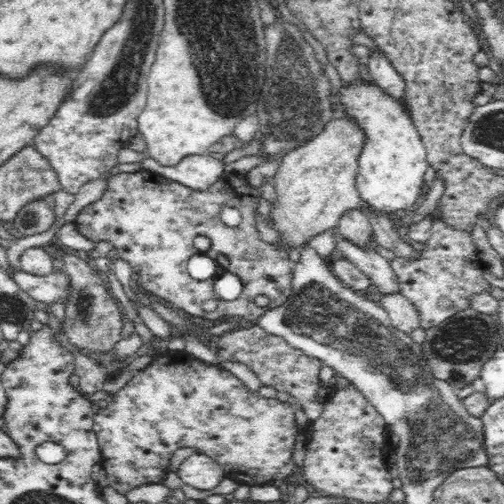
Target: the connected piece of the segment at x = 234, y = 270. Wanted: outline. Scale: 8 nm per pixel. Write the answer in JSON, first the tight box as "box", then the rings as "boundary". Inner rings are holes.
{"box":[73,168,295,322],"boundary":[[[142,168],[142,170],[133,174],[121,173],[118,174],[118,176],[114,176],[114,178],[108,182],[108,188],[104,190],[104,196],[102,196],[100,200],[88,204],[88,206],[78,214],[76,221],[73,223],[76,224],[78,233],[84,237],[88,237],[92,242],[102,242],[102,240],[104,240],[104,242],[110,242],[113,248],[118,251],[119,258],[126,260],[126,262],[132,266],[133,270],[138,273],[136,285],[143,291],[149,292],[151,297],[158,298],[163,303],[171,305],[174,309],[180,308],[180,310],[184,310],[184,312],[192,316],[200,316],[202,318],[208,318],[208,320],[242,317],[246,322],[256,322],[265,312],[272,311],[273,308],[276,307],[281,307],[289,298],[293,290],[292,282],[295,262],[290,260],[290,256],[284,247],[280,249],[276,243],[260,242],[262,250],[266,250],[266,274],[264,274],[264,264],[262,264],[262,276],[254,276],[254,258],[250,258],[250,250],[244,252],[244,244],[246,244],[246,242],[252,244],[252,246],[258,246],[258,244],[254,242],[254,236],[250,236],[250,224],[252,224],[252,222],[250,222],[250,216],[246,216],[246,212],[254,212],[254,196],[252,196],[252,208],[248,208],[244,202],[238,200],[238,208],[242,210],[241,214],[244,214],[244,216],[242,216],[241,223],[234,228],[230,228],[230,226],[226,226],[224,223],[217,224],[217,222],[222,222],[222,220],[219,219],[220,216],[218,212],[214,212],[214,216],[212,216],[212,218],[214,218],[212,222],[215,224],[208,224],[208,226],[202,226],[202,224],[198,226],[194,214],[190,216],[188,212],[186,212],[186,214],[182,212],[184,218],[180,218],[180,222],[182,222],[180,226],[184,226],[184,230],[182,230],[182,232],[174,232],[174,220],[176,220],[176,218],[174,218],[174,198],[178,200],[178,208],[184,208],[184,210],[186,210],[186,208],[188,208],[188,200],[190,200],[190,198],[194,200],[194,198],[198,198],[198,196],[200,196],[200,200],[202,200],[202,194],[200,194],[200,192],[191,190],[161,175],[152,174],[152,172],[148,172],[145,168]],[[198,235],[206,235],[210,238],[211,247],[205,253],[212,257],[214,261],[216,261],[216,256],[226,256],[226,258],[228,258],[228,266],[218,265],[216,275],[212,276],[213,278],[208,281],[196,281],[187,274],[187,260],[190,256],[194,256],[200,252],[192,243],[192,240]],[[224,272],[235,274],[244,284],[244,290],[242,290],[240,297],[230,302],[220,300],[214,291],[215,280]],[[258,295],[266,295],[270,299],[270,303],[262,307],[257,306],[255,299]]]}

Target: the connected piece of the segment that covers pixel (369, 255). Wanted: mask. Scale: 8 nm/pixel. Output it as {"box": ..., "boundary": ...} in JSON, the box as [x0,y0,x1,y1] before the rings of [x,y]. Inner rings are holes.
{"box":[334,232,400,295],"boundary":[[[338,232],[334,236],[334,243],[338,254],[356,265],[357,270],[366,273],[372,285],[382,295],[392,295],[400,292],[397,276],[391,267],[391,262],[382,257],[374,248],[360,248],[349,240],[341,238]]]}

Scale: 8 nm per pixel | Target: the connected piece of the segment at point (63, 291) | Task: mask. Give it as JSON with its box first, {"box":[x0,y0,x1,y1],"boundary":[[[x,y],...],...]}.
{"box":[11,270,71,305],"boundary":[[[21,270],[16,271],[11,279],[31,298],[46,305],[51,305],[58,301],[66,304],[69,298],[71,285],[68,275],[63,271],[38,276]]]}

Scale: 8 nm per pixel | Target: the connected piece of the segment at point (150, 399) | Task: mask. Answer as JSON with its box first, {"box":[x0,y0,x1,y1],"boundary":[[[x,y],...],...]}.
{"box":[93,351,303,494],"boundary":[[[168,351],[152,360],[152,362],[129,380],[123,388],[118,390],[108,398],[108,405],[101,408],[94,415],[93,432],[98,438],[99,448],[101,449],[101,458],[104,470],[107,476],[107,486],[114,488],[120,494],[126,494],[133,488],[143,484],[162,483],[170,466],[170,458],[178,448],[194,448],[198,453],[204,453],[210,458],[214,459],[224,469],[226,476],[237,483],[248,485],[266,485],[267,483],[281,484],[284,476],[292,474],[296,470],[296,465],[292,460],[292,450],[296,439],[303,435],[301,429],[296,424],[296,417],[294,417],[296,409],[287,402],[281,402],[276,397],[264,398],[258,395],[257,392],[250,392],[248,387],[240,381],[236,376],[232,375],[230,371],[226,371],[221,367],[210,365],[204,361],[198,360],[196,357],[190,356],[186,351]]]}

